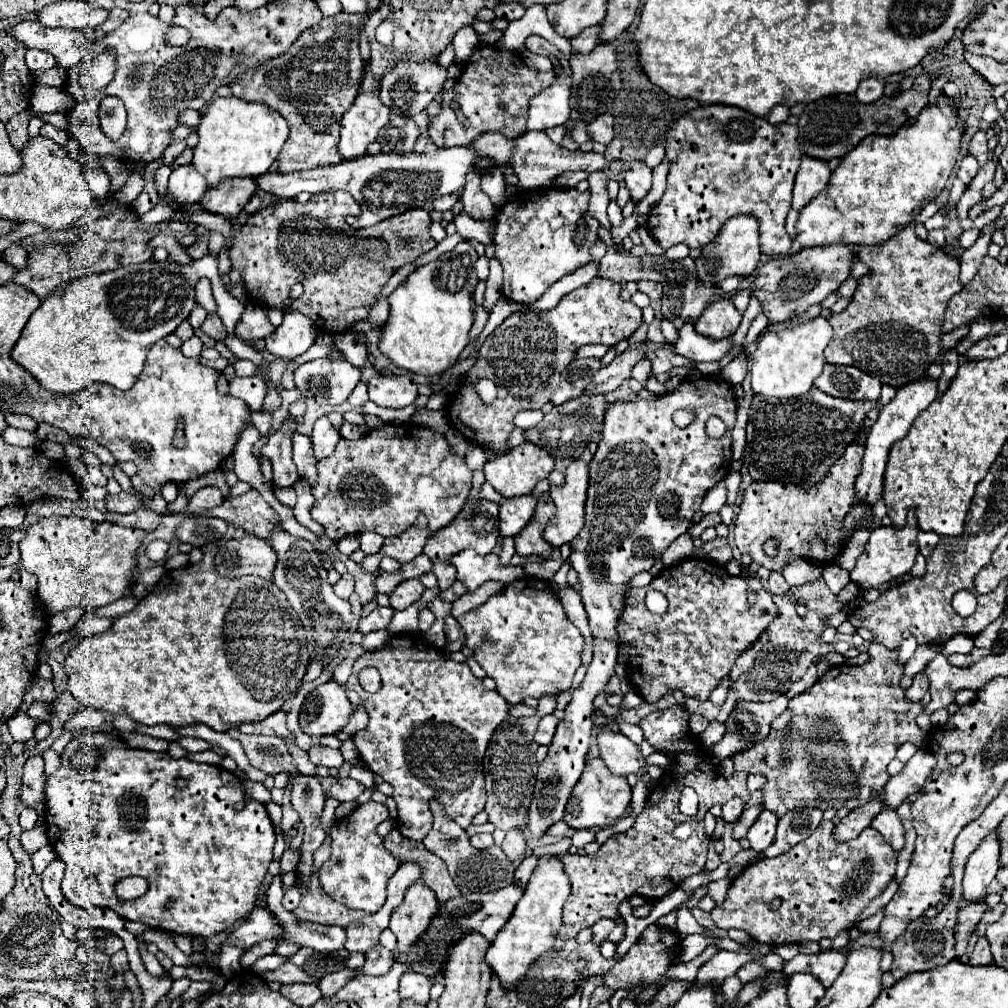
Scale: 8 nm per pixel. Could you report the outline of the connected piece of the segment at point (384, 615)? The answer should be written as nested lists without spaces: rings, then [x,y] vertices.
[[[379,607],[373,613],[369,613],[367,617],[361,617],[359,621],[359,631],[361,633],[369,633],[369,631],[379,631],[383,627],[387,627],[389,619],[393,615],[391,607]]]

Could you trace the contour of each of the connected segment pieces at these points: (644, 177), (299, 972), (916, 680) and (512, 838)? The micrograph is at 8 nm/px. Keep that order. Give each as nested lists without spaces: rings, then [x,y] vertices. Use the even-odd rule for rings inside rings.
[[[635,161],[635,165],[629,165],[625,171],[625,183],[633,201],[643,199],[651,187],[651,169],[643,161]]]
[[[285,963],[275,971],[263,973],[263,979],[265,981],[279,981],[281,985],[285,985],[285,983],[319,983],[319,979],[307,975],[303,969],[299,969],[293,963]]]
[[[917,673],[913,677],[913,685],[905,691],[905,697],[909,703],[919,703],[925,697],[927,689],[925,689],[925,677],[921,677],[921,673]]]
[[[515,827],[511,831],[507,831],[507,837],[503,841],[503,851],[511,861],[517,861],[525,855],[527,849],[527,837],[525,831],[521,827]]]

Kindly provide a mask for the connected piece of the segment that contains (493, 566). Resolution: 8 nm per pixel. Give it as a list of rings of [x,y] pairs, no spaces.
[[[465,549],[465,553],[457,553],[457,557],[453,557],[453,565],[457,567],[457,573],[461,573],[461,583],[465,583],[469,591],[475,591],[485,581],[491,579],[507,585],[523,577],[523,567],[501,565],[495,553],[491,553],[489,557],[477,557],[473,549]]]

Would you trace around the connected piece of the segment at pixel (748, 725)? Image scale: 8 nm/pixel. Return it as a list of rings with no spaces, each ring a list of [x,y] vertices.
[[[779,695],[771,703],[747,703],[739,701],[725,721],[725,735],[711,747],[711,753],[719,759],[731,759],[741,749],[761,743],[769,735],[769,725],[787,709],[789,699]]]

